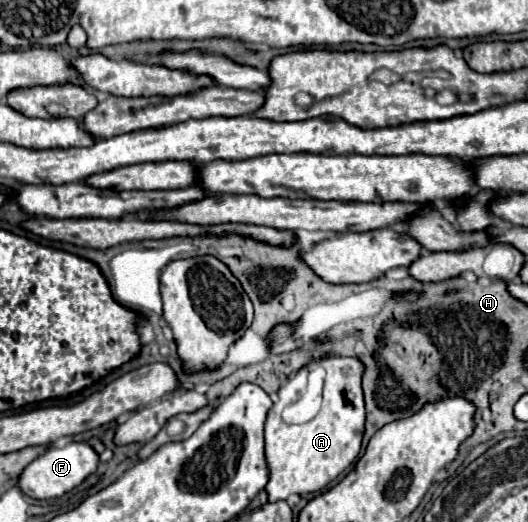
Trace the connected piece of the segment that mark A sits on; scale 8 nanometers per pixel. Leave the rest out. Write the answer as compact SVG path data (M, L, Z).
M356 357L322 359L326 369L324 401L318 415L302 425L288 425L282 421L282 403L275 401L268 413L264 443L270 479L266 483L268 501L282 501L290 495L308 495L326 489L340 473L344 473L360 453L364 435L364 397L362 371L364 365Z

